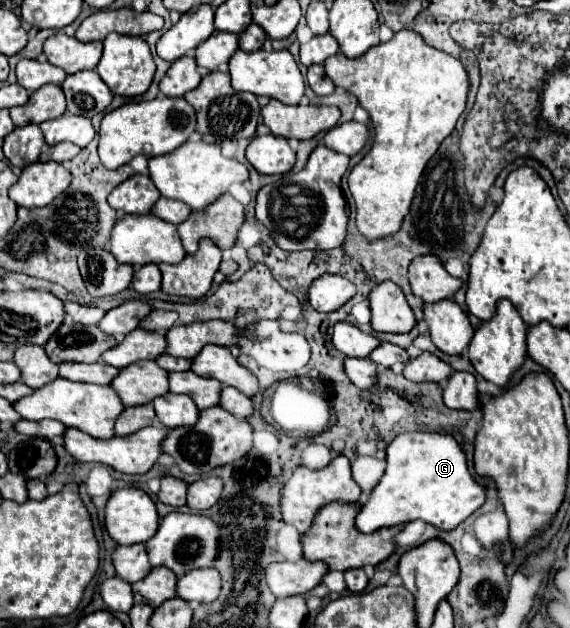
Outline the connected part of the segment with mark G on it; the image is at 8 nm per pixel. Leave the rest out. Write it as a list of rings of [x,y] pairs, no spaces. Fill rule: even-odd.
[[[406,432],[396,436],[388,446],[384,476],[370,492],[366,504],[360,508],[356,528],[368,534],[376,532],[378,528],[422,520],[438,530],[448,532],[484,504],[484,492],[486,490],[472,480],[472,474],[466,466],[466,456],[450,434]]]

